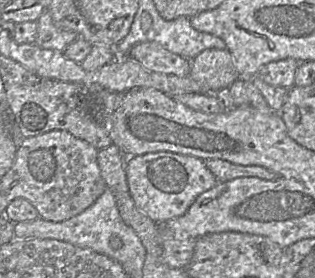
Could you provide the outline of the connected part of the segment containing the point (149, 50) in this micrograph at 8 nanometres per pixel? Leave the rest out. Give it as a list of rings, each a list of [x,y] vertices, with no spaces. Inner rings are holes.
[[[143,42],[133,46],[128,57],[144,69],[168,75],[188,76],[191,60],[168,51],[155,42]]]

